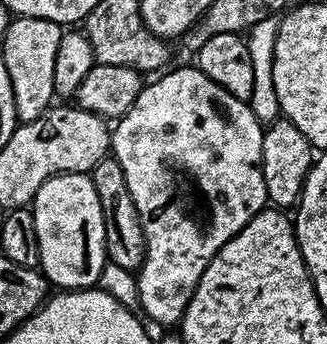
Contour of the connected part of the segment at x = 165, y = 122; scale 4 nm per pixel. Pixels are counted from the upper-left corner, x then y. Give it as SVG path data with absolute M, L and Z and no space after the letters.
M189 65L171 71L171 74L158 76L163 78L155 82L147 81L132 108L117 119L112 130L112 157L124 172L146 237L146 255L136 271L138 306L147 319L150 317L166 326L162 328L174 328L181 323L188 300L192 300L192 292L212 256L216 256L252 216L268 206L262 171L263 123L258 122L243 99L220 88L203 70Z

